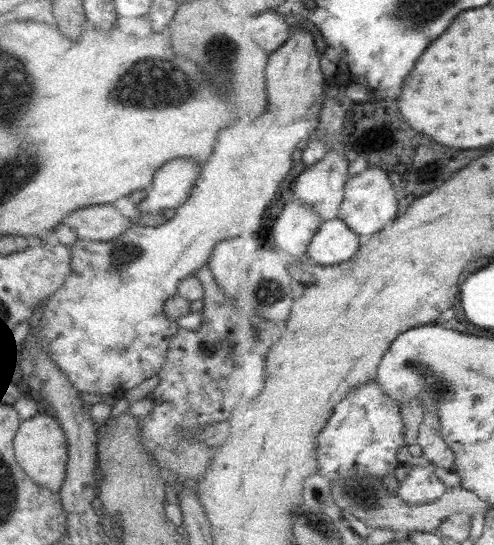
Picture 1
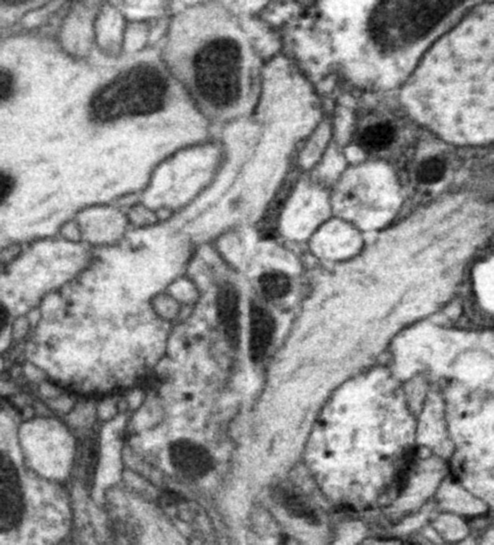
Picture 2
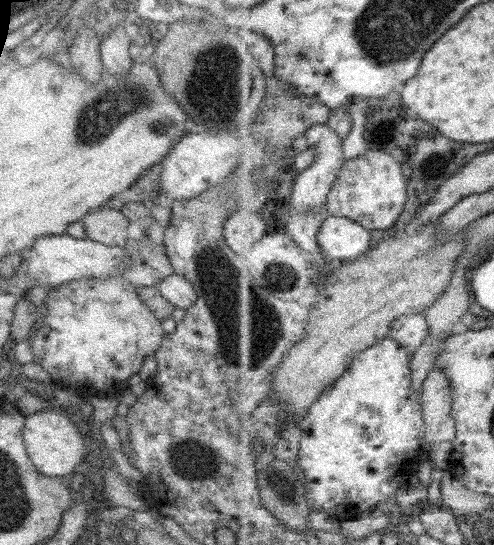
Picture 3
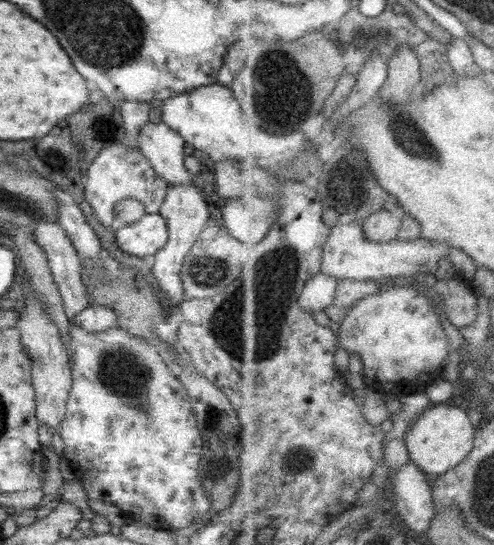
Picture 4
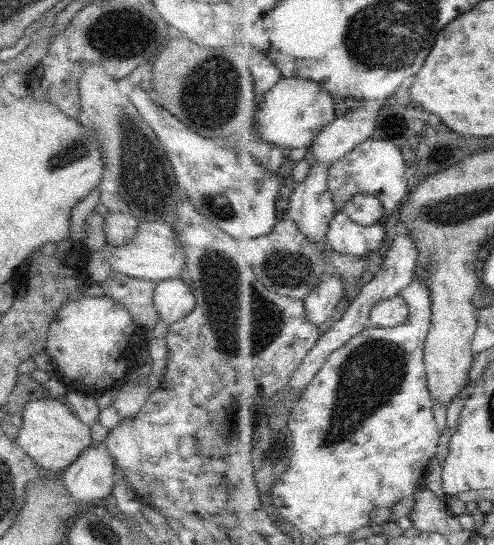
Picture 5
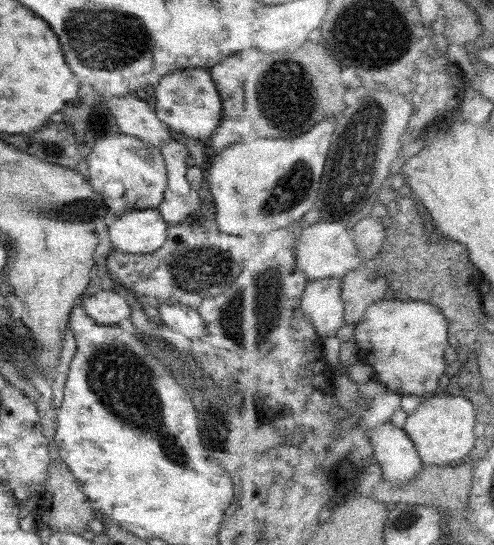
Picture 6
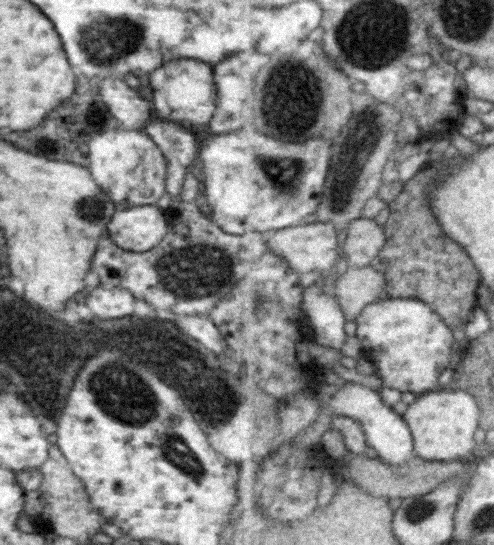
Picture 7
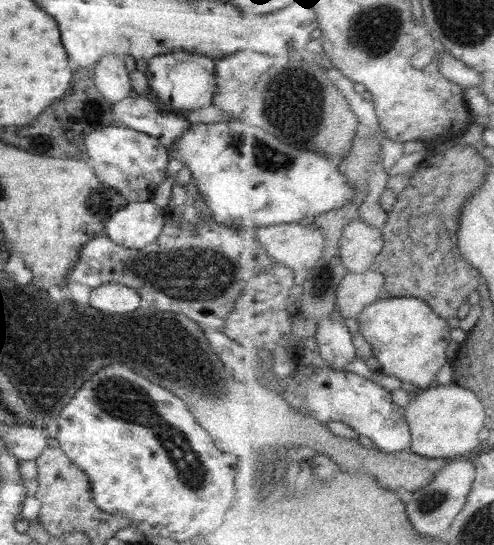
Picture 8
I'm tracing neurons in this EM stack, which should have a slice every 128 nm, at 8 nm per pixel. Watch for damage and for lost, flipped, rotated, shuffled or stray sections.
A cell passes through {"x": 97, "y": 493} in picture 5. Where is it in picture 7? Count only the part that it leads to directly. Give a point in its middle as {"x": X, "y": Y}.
{"x": 385, "y": 431}

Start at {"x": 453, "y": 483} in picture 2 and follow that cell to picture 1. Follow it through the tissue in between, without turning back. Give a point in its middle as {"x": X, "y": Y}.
{"x": 368, "y": 499}

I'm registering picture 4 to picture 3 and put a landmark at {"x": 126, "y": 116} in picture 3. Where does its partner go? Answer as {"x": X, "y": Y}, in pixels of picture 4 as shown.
{"x": 367, "y": 116}

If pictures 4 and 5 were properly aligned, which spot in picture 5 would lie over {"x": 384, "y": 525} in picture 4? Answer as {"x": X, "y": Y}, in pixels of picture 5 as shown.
{"x": 109, "y": 525}

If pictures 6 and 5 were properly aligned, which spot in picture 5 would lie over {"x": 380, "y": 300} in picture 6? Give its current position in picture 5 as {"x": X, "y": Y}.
{"x": 113, "y": 300}

